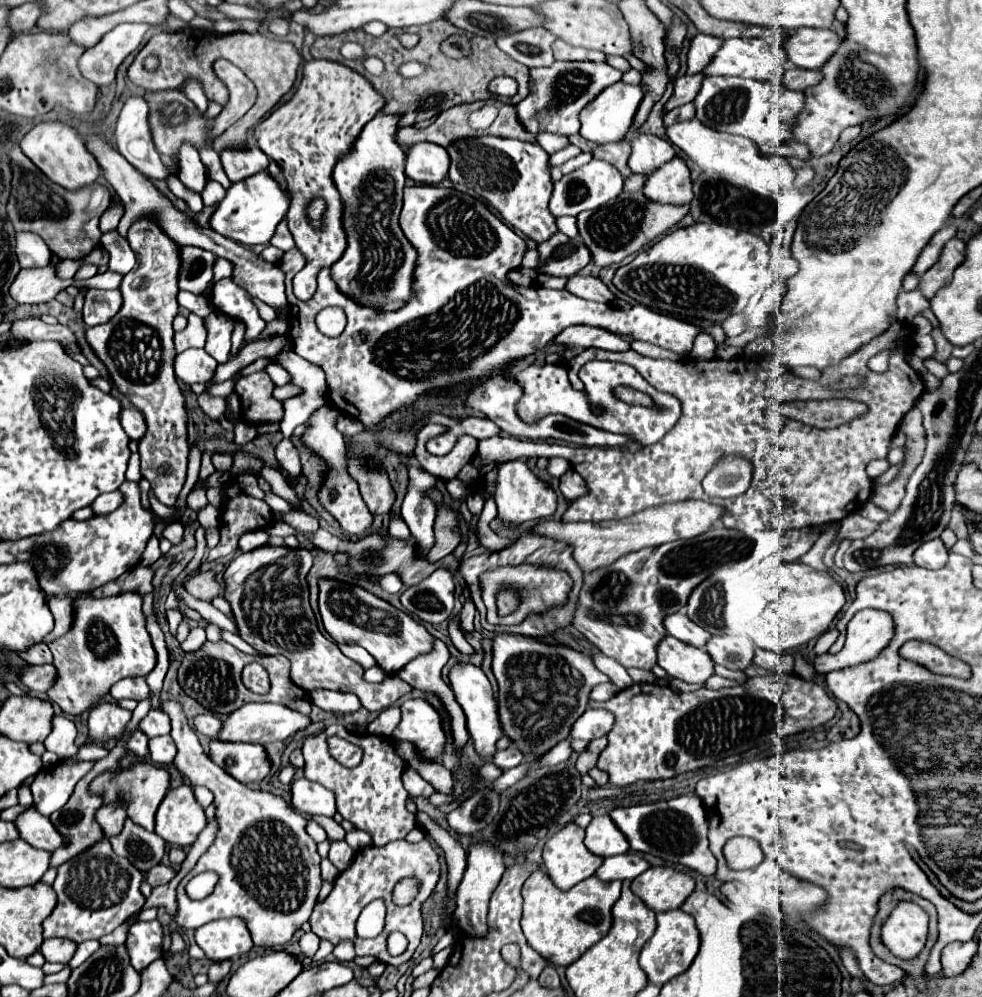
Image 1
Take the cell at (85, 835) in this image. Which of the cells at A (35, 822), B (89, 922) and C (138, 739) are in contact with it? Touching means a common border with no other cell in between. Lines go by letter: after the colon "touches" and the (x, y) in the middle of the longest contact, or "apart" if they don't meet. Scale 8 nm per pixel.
A: touches (57, 831)
B: touches (79, 852)
C: touches (125, 746)

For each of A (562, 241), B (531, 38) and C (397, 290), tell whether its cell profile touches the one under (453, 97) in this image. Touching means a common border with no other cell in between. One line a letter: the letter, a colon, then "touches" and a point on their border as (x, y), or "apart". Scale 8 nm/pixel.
A: apart
B: touches (510, 56)
C: touches (392, 114)

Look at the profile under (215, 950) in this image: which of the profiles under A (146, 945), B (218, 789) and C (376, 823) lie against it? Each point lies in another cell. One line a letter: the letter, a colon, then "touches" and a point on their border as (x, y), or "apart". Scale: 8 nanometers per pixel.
A: apart
B: touches (232, 917)
C: apart

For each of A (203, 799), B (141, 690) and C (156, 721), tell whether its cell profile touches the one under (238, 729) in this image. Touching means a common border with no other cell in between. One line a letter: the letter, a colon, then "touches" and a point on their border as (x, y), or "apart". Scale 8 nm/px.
A: apart
B: apart
C: apart

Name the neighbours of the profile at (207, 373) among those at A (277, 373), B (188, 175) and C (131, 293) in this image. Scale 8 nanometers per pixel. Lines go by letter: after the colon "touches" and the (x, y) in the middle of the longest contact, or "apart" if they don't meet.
A: apart
B: apart
C: touches (173, 369)

